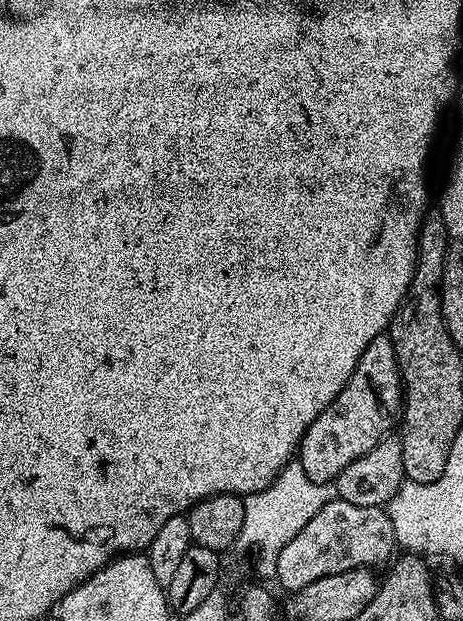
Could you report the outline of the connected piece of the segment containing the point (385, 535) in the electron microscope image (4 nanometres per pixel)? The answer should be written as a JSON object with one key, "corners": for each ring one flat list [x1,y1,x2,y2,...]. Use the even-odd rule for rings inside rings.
{"corners":[[335,500,324,505,278,554,276,582,287,592,293,592,326,574,378,568,381,562,391,561,393,550,396,550,396,543,392,520,383,507,357,506]]}

